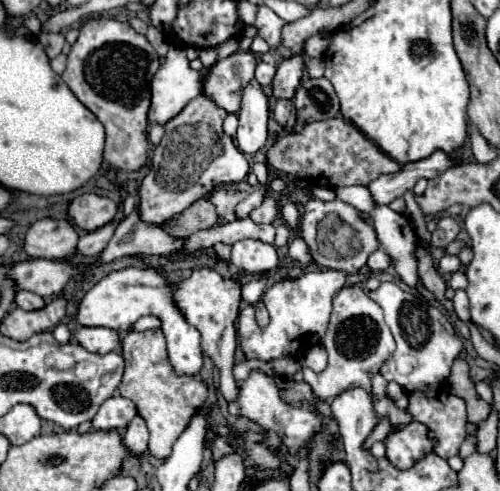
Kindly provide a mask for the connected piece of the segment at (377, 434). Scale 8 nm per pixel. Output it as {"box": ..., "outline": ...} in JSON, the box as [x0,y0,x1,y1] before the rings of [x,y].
{"box":[364,417,390,449],"outline":[[[384,417],[384,419],[381,419],[377,427],[370,434],[370,436],[368,437],[368,441],[364,443],[364,449],[372,447],[372,443],[384,439],[384,437],[386,437],[386,435],[388,435],[389,432],[390,432],[390,423],[388,421],[388,417]]]}

